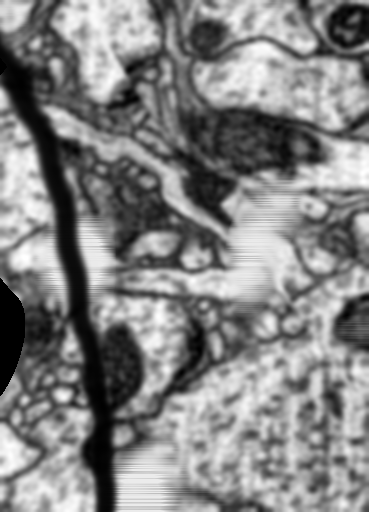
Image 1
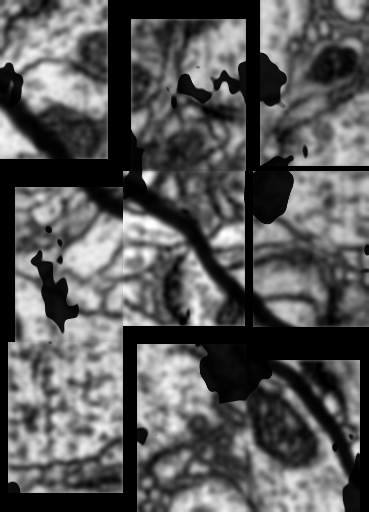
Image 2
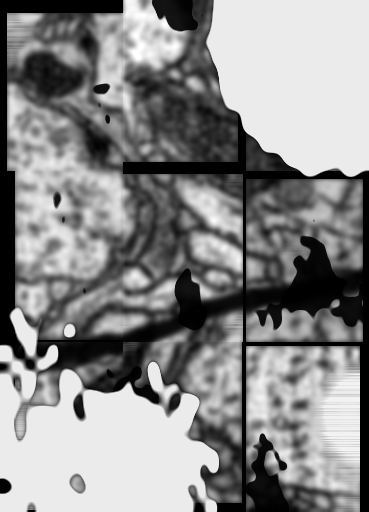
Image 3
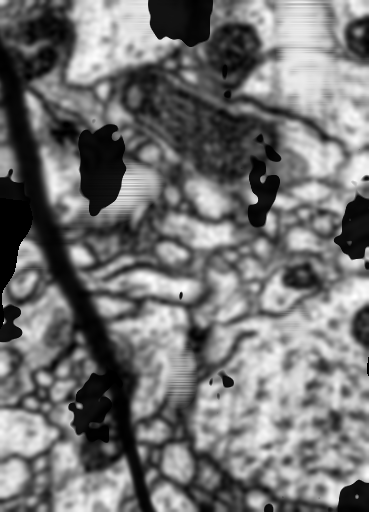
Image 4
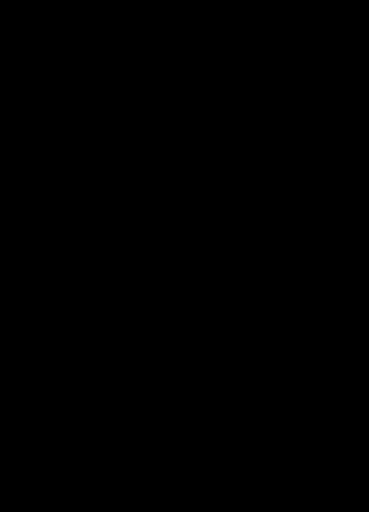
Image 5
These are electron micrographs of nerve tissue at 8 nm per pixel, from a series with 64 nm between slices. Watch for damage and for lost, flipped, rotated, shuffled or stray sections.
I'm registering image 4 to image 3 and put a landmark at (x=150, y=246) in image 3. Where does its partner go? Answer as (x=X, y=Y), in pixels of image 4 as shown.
(x=95, y=221)

